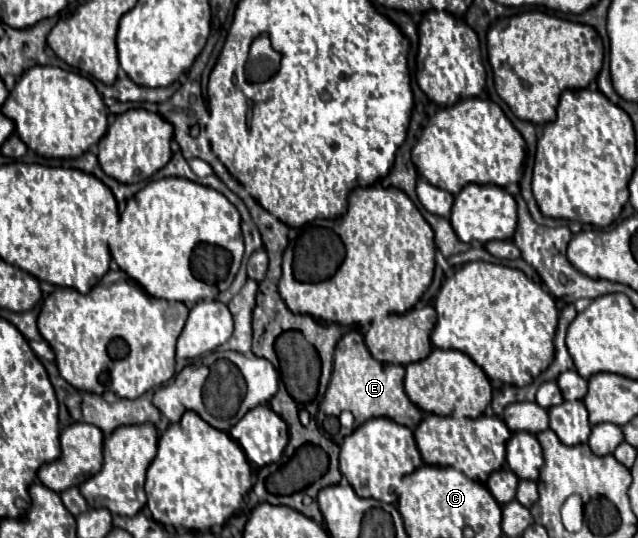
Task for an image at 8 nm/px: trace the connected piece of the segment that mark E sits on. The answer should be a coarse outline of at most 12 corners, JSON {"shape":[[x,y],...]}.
{"shape":[[363,335],[337,343],[321,411],[349,409],[415,431],[403,365],[375,361]]}

